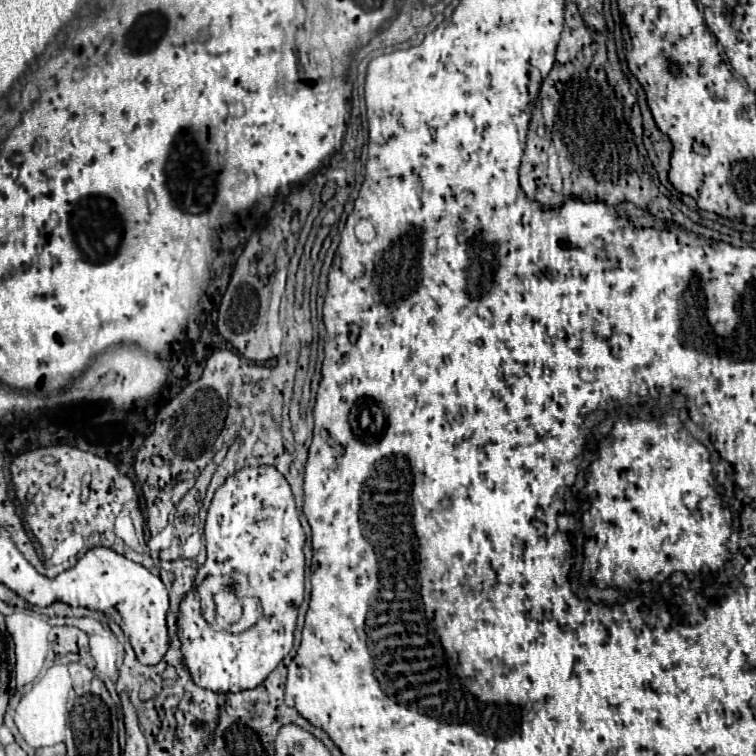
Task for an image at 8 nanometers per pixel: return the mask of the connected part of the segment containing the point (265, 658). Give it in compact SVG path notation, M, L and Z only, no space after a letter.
M274 466L238 470L216 490L208 508L204 535L208 558L198 570L196 584L208 574L225 576L232 570L240 570L240 596L258 598L262 614L244 634L216 632L202 618L200 602L190 590L180 602L176 622L182 644L182 664L200 688L218 694L252 690L260 686L292 650L296 616L304 598L302 548L306 536L294 506L290 484Z

